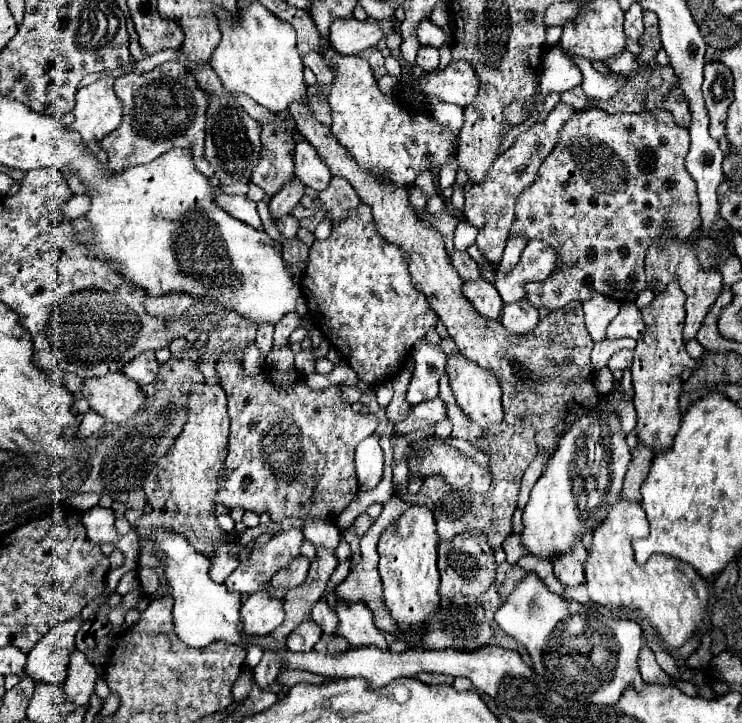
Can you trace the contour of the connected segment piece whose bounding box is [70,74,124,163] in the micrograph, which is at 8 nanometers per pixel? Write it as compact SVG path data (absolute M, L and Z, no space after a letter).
M106 74L102 76L100 80L84 86L78 90L76 94L76 106L74 106L74 122L70 124L70 130L76 130L82 134L82 140L86 142L88 148L92 148L92 153L100 160L100 162L106 163L108 161L108 155L106 151L102 150L98 142L108 136L110 132L114 132L120 124L122 124L122 110L124 106L120 104L120 98L116 96L114 92L114 76Z

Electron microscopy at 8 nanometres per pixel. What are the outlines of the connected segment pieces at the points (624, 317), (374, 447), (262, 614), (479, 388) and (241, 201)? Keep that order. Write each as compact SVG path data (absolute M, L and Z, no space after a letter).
M626 302L620 308L618 316L610 322L610 326L606 330L606 340L618 340L624 336L638 338L642 332L644 332L644 322L642 322L642 316L640 316L636 304Z
M372 434L362 440L356 448L356 474L360 490L372 490L380 478L384 468L384 454L378 444L378 436Z
M260 590L248 596L240 614L246 634L270 634L284 622L284 600Z
M462 354L456 356L448 356L446 362L446 374L450 378L450 388L454 392L456 404L462 408L462 412L480 428L488 428L496 422L502 422L502 392L500 392L500 384L496 380L494 372L488 372L486 368L480 368L478 364L472 364L468 358L464 358Z
M220 192L220 194L216 196L216 204L218 204L220 208L224 208L228 214L232 214L234 218L250 224L252 228L264 230L264 224L262 224L262 220L260 220L258 212L256 212L256 202L248 200L246 196L230 196L230 194Z

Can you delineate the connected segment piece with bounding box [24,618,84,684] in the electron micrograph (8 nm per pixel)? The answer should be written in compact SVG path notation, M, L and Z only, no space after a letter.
M76 618L52 628L46 636L38 640L38 644L28 652L26 674L36 682L62 684L66 680L66 668L70 654L76 652L76 632L82 628L84 620Z

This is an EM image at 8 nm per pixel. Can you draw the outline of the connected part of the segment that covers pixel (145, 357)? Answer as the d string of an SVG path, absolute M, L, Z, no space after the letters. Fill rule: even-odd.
M144 352L144 354L136 356L124 368L124 376L128 376L130 380L136 380L136 384L140 384L140 386L154 382L156 372L158 372L158 362L156 362L154 352Z

